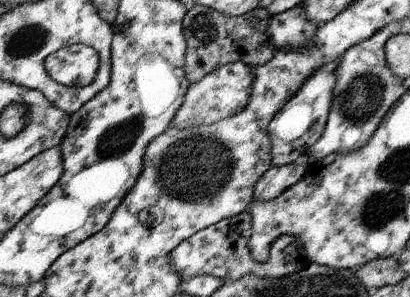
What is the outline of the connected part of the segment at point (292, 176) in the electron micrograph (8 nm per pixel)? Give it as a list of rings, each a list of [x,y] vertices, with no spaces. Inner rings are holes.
[[[305,163],[271,166],[271,169],[256,183],[254,201],[270,201],[280,197],[289,187],[298,183],[307,173]]]

